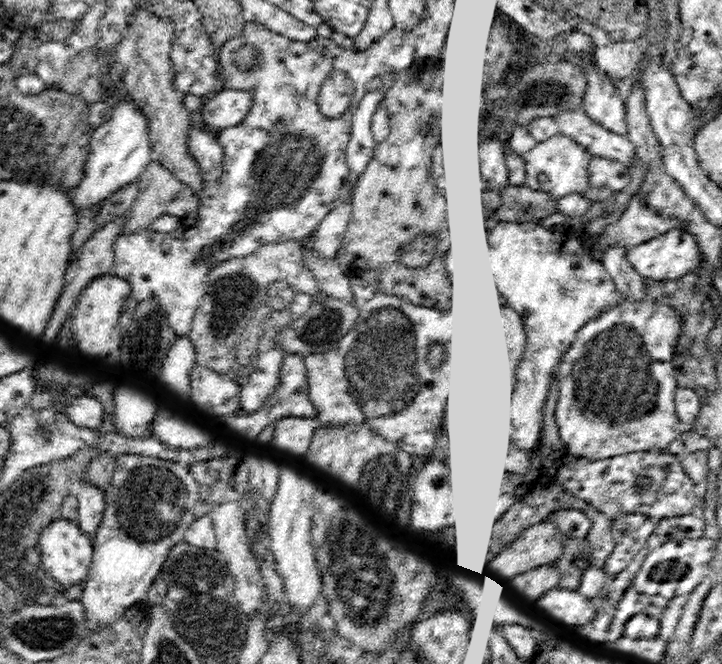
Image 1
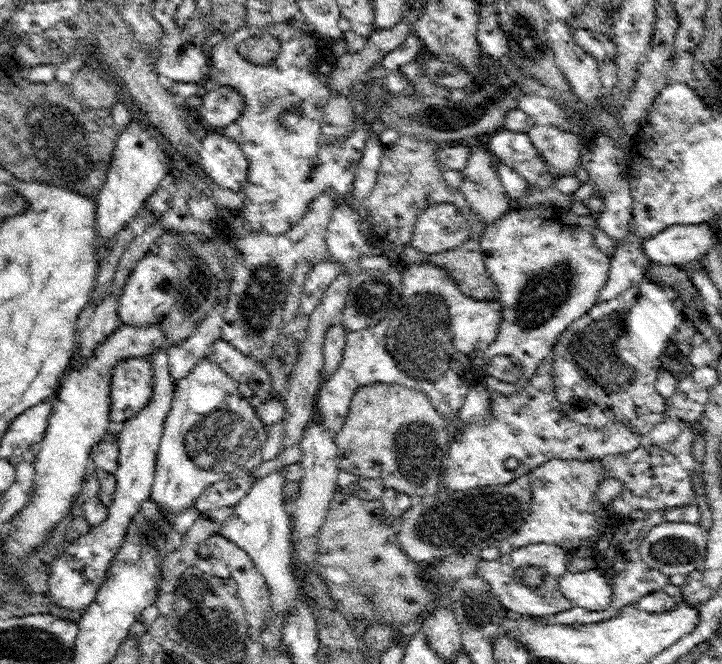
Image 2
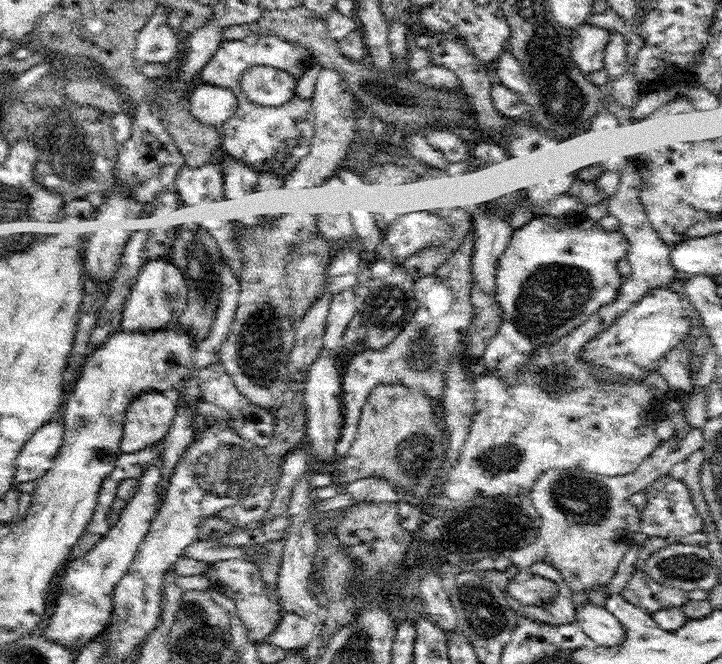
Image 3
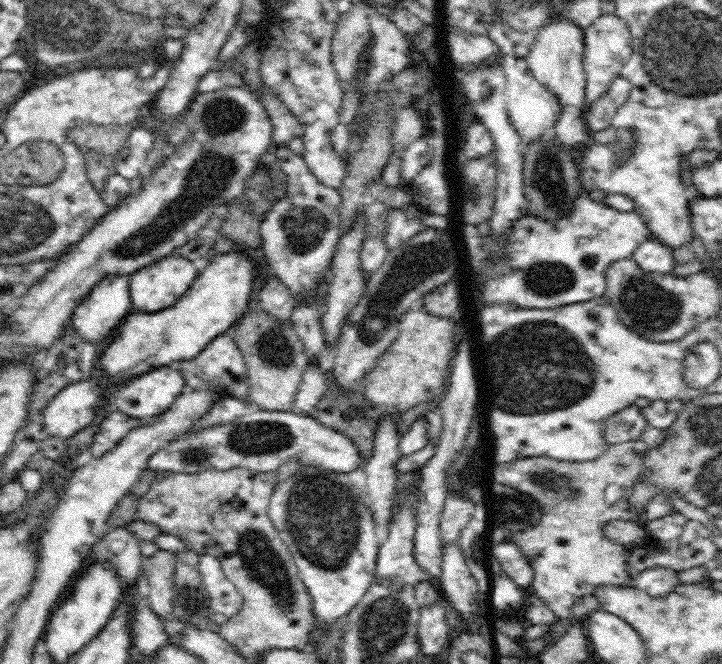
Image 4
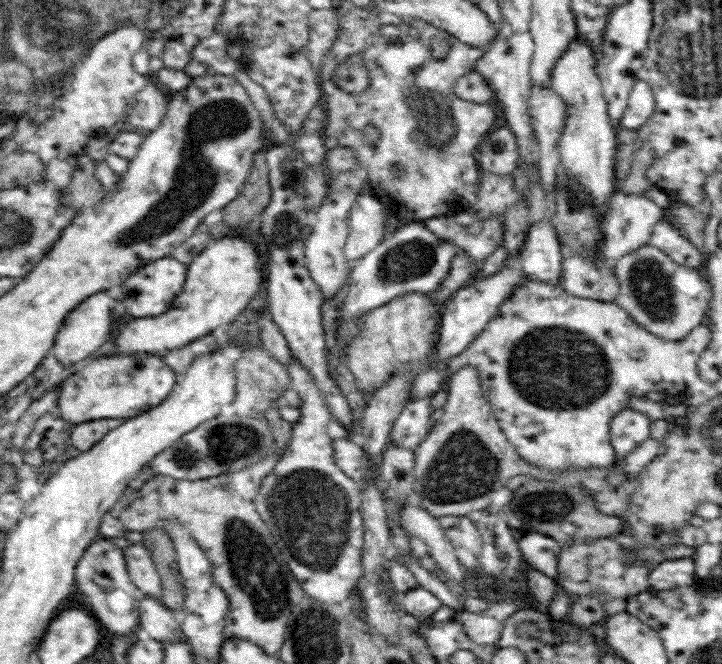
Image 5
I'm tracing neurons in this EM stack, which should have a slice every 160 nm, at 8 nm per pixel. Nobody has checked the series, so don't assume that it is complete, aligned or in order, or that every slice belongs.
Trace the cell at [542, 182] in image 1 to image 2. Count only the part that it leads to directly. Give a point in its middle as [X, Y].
[562, 152]

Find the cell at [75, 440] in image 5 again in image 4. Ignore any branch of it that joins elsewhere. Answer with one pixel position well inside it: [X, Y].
[117, 424]

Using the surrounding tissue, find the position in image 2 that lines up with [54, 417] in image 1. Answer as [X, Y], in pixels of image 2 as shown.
[58, 454]

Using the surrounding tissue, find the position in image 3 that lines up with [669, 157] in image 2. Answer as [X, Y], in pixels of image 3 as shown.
[671, 170]

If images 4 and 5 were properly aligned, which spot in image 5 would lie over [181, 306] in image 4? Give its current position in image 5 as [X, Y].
[170, 307]

